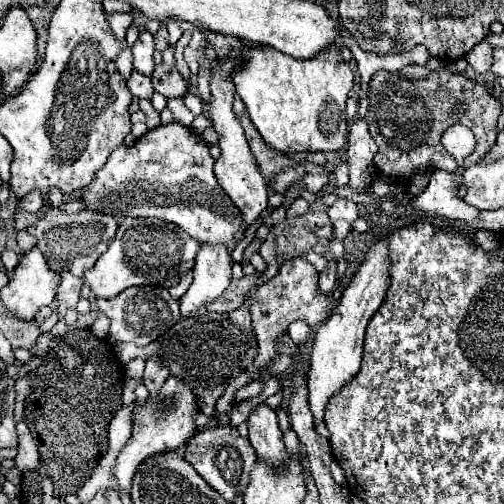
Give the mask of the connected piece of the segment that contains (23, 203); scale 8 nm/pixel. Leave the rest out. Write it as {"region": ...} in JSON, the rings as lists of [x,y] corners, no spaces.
{"region":[[[32,189],[26,197],[22,197],[22,199],[20,199],[20,209],[30,211],[30,213],[40,211],[40,207],[42,207],[42,205],[44,205],[44,199],[42,199],[42,195],[40,195],[36,189]]]}

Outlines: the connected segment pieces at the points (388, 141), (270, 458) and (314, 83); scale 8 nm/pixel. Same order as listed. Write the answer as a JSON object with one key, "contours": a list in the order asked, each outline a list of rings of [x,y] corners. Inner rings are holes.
{"contours":[[[[446,69],[432,71],[428,77],[408,79],[400,75],[400,71],[376,71],[368,89],[368,113],[366,123],[370,135],[378,145],[378,153],[374,157],[378,171],[384,177],[392,177],[398,181],[406,181],[410,173],[418,167],[434,167],[444,171],[456,171],[456,159],[442,147],[442,133],[454,125],[462,123],[472,129],[476,135],[476,149],[466,157],[464,167],[476,163],[496,141],[496,123],[502,111],[502,103],[494,99],[482,81],[468,79],[460,73],[450,73]],[[456,103],[464,103],[466,111],[458,119],[454,119]]],[[[260,403],[248,417],[248,431],[248,439],[260,459],[264,459],[272,467],[282,467],[288,463],[288,453],[284,449],[278,417],[272,407]]],[[[246,43],[242,53],[242,69],[234,69],[232,81],[236,85],[236,93],[242,97],[248,115],[266,141],[268,147],[290,153],[290,151],[338,151],[346,145],[348,123],[346,123],[346,99],[352,89],[352,69],[340,55],[340,45],[328,45],[318,57],[312,59],[292,59],[276,51],[274,47],[254,47]]]]}

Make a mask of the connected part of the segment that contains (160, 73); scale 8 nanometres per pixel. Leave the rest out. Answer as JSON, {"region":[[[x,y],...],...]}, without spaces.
{"region":[[[166,63],[156,65],[156,69],[152,73],[152,83],[154,83],[154,89],[158,93],[162,93],[166,99],[184,97],[188,91],[188,85],[186,85],[184,77],[178,73],[178,69],[170,67]]]}

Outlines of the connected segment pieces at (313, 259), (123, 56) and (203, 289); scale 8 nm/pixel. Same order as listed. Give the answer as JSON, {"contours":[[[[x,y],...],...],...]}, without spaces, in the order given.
{"contours":[[[[309,250],[306,254],[304,253],[304,257],[315,266],[319,273],[323,272],[332,262],[336,262],[336,260],[325,260],[323,256],[315,253],[313,250]]],[[[124,47],[120,51],[120,55],[116,59],[116,67],[118,67],[118,71],[120,71],[120,75],[124,79],[130,77],[130,73],[132,73],[132,53],[130,53],[130,47]]],[[[200,245],[194,283],[180,299],[182,317],[194,317],[204,303],[212,303],[232,281],[232,257],[226,245]]]]}

